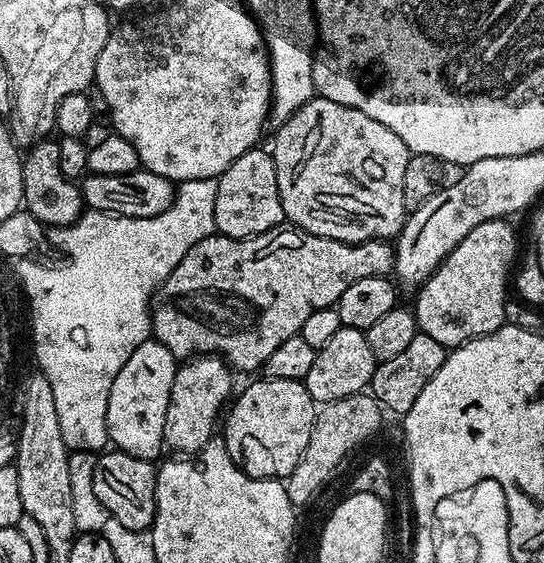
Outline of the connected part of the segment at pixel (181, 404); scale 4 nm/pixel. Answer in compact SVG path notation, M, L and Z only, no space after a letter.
M215 354L193 356L177 369L174 388L170 388L170 404L166 408L164 445L169 451L172 449L177 455L192 456L213 441L215 434L212 433L215 430L217 433L222 411L233 393L232 377L234 374L228 363Z

